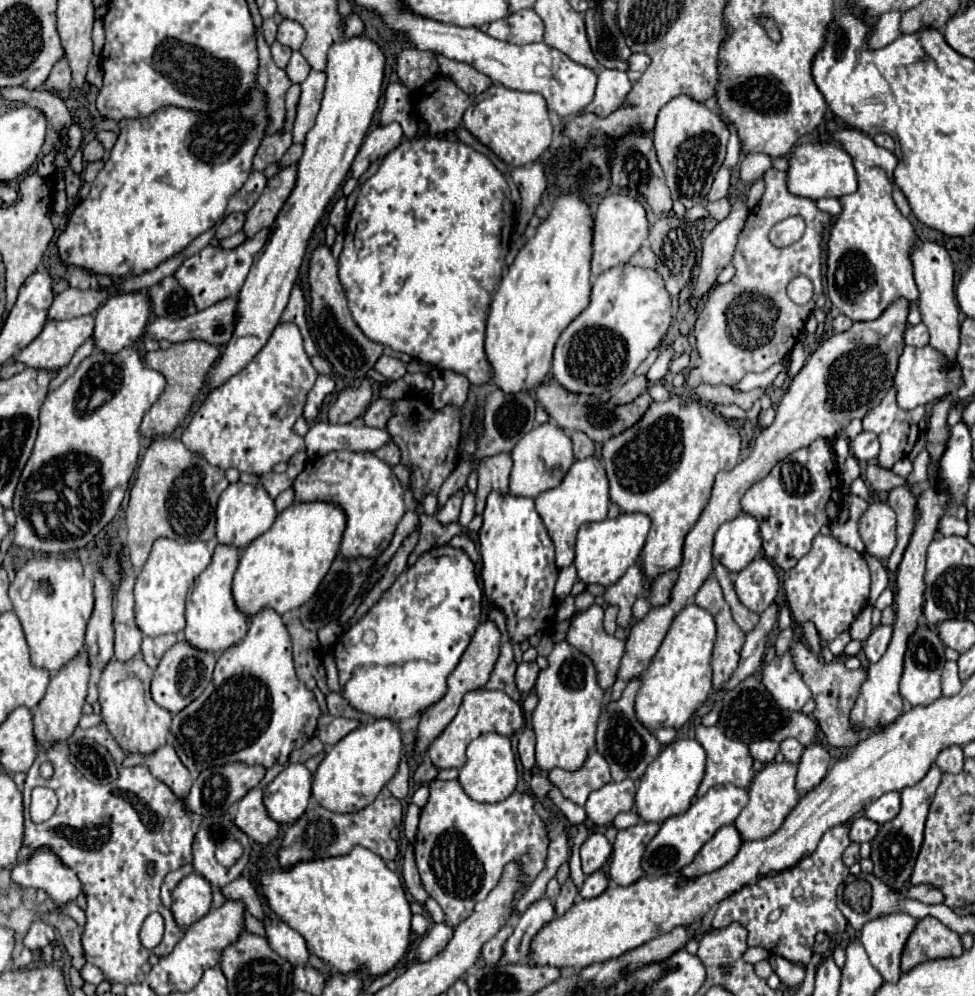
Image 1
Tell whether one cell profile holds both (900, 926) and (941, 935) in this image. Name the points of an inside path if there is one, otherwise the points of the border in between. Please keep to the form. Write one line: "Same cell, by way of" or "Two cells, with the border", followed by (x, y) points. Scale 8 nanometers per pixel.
Two cells, with the border (903, 973), (901, 971), (902, 952), (908, 938), (910, 938), (910, 934), (916, 928), (918, 920)

